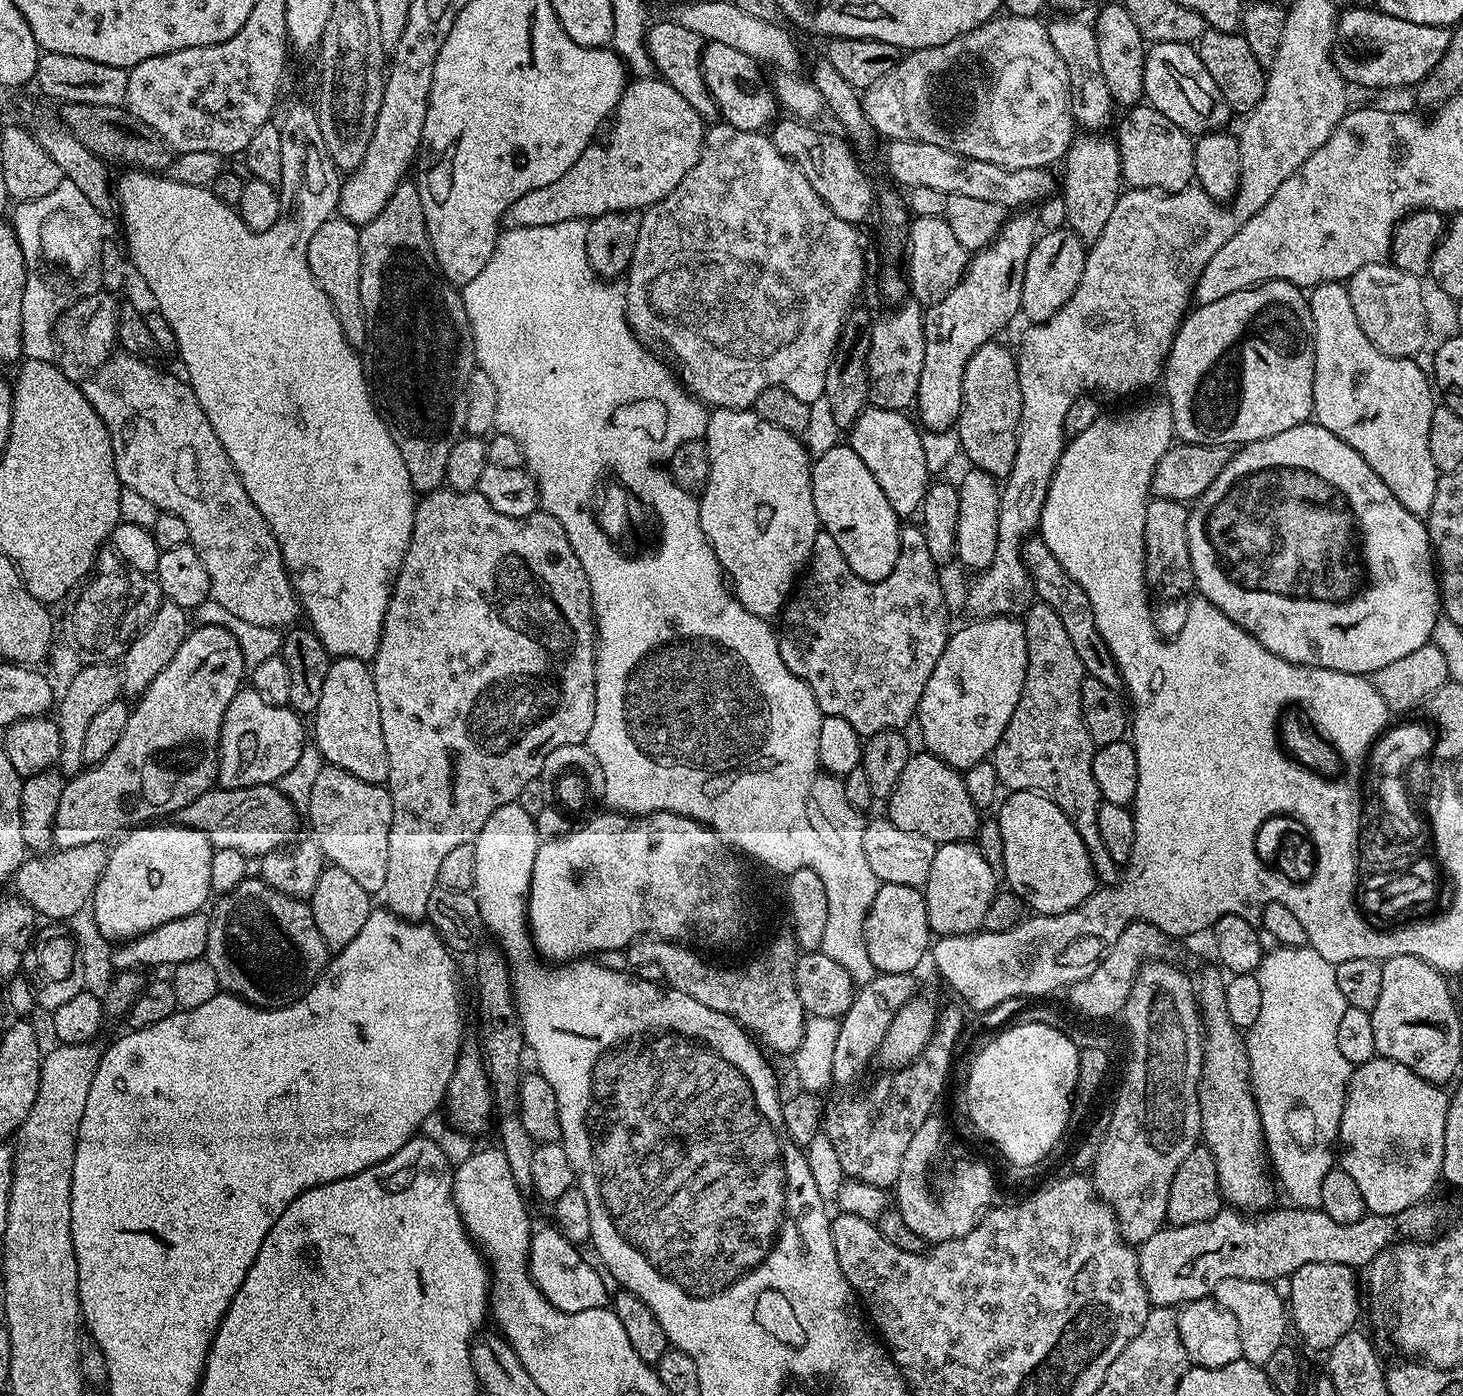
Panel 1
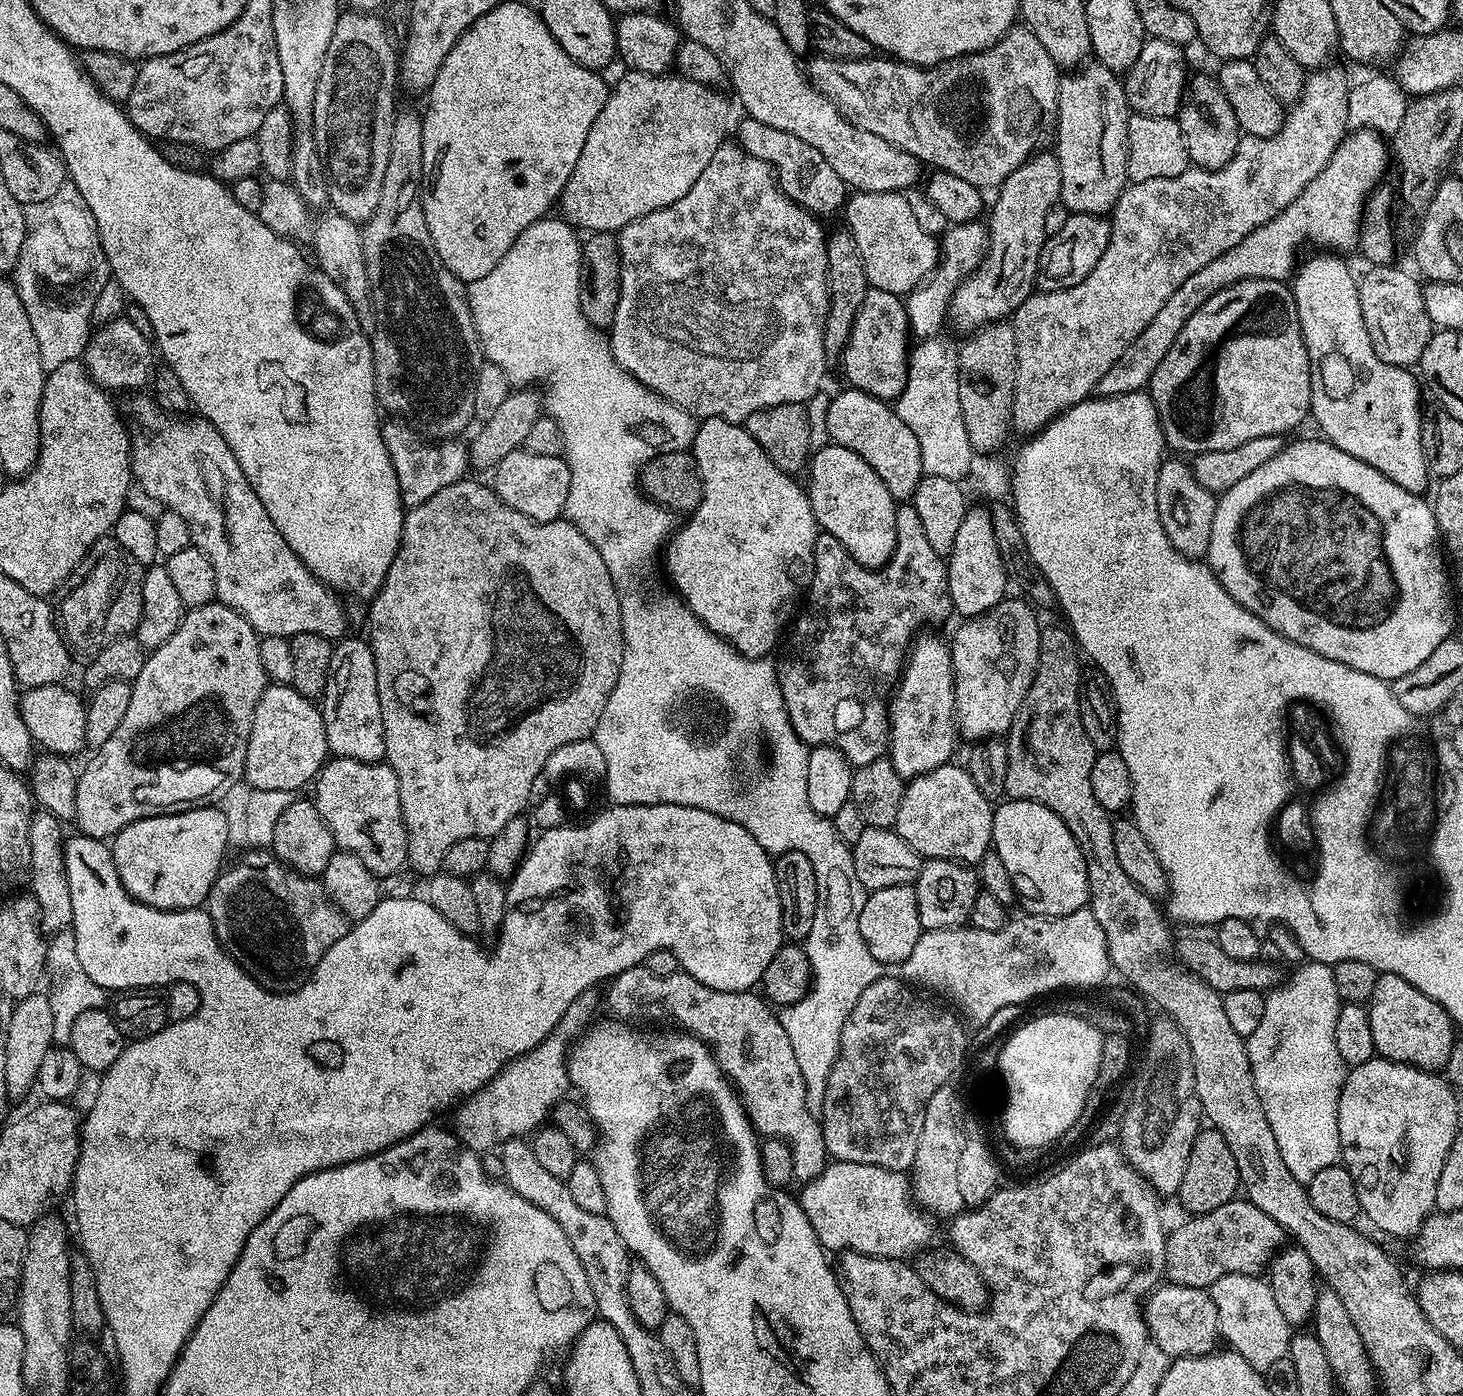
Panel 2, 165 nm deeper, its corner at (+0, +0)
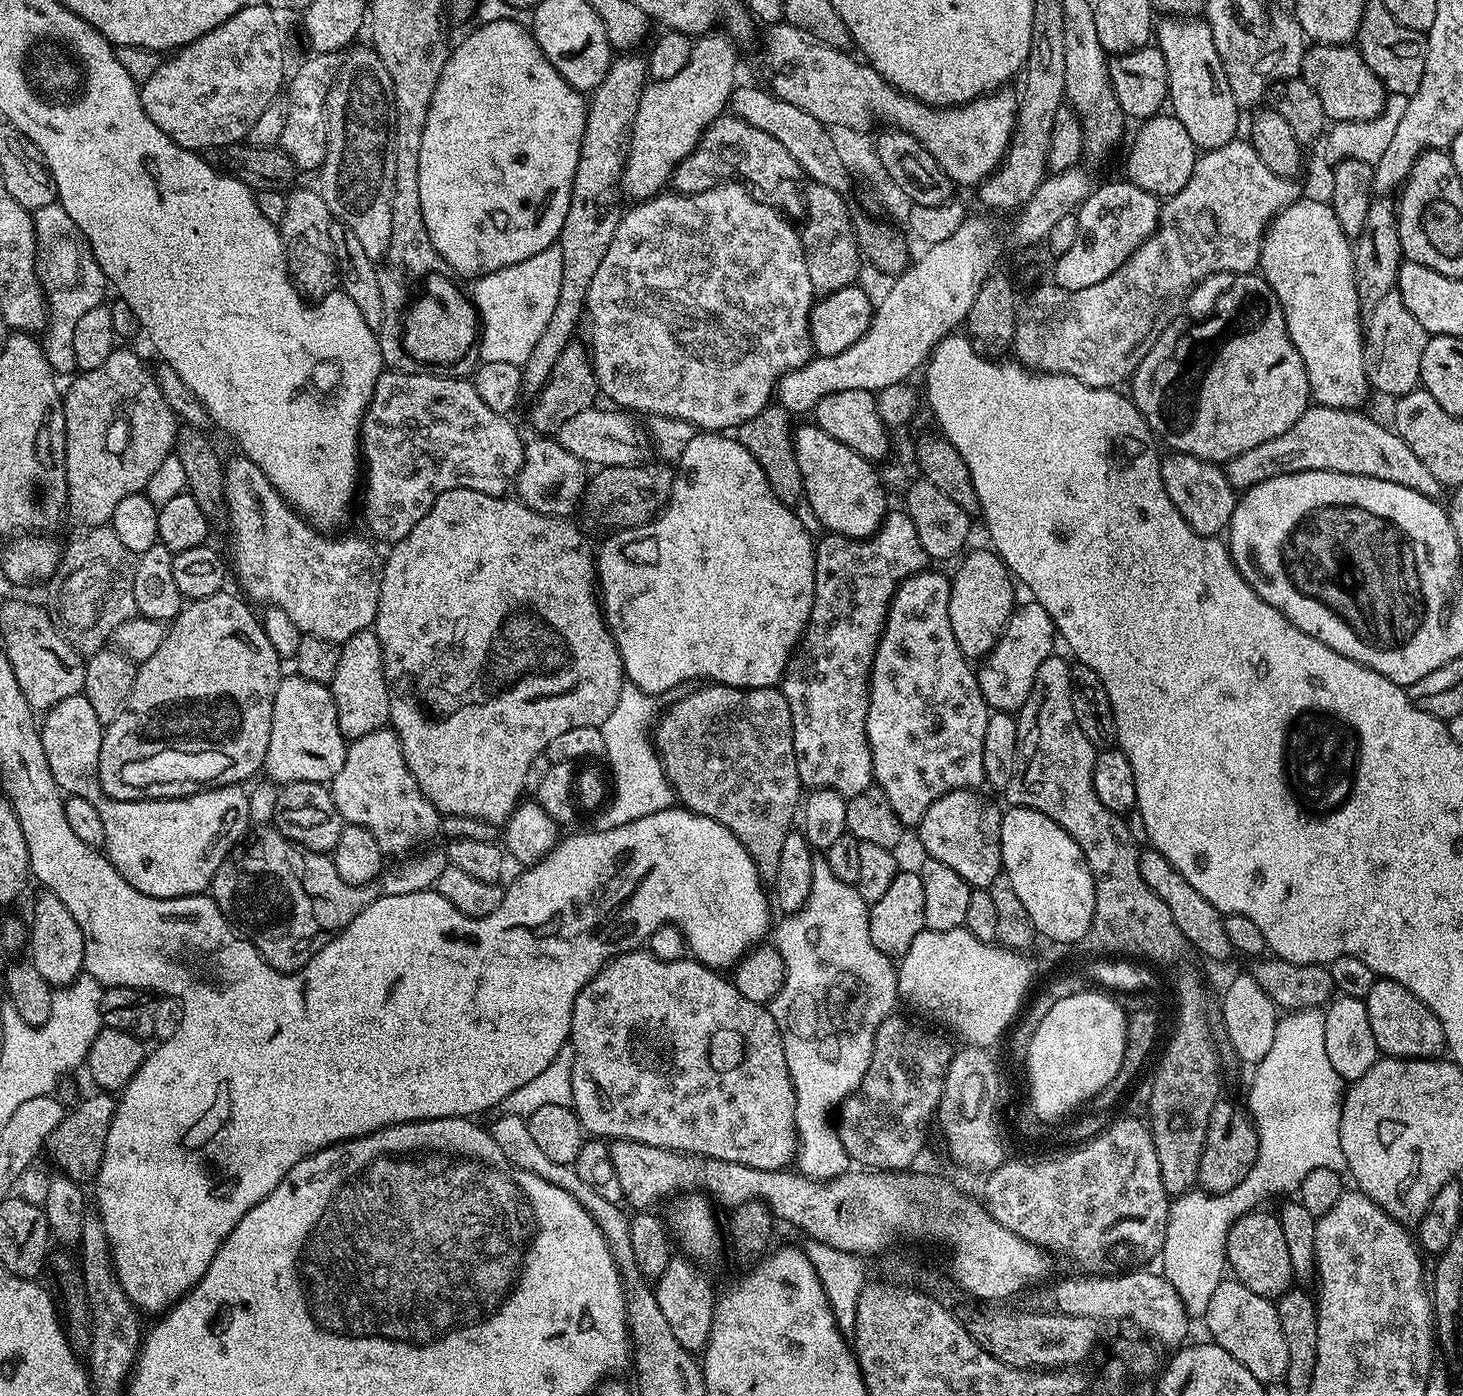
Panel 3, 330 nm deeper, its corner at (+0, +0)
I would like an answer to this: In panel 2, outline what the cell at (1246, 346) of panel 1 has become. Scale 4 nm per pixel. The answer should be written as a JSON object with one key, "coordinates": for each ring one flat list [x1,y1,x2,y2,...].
{"coordinates":[[1240,280,1228,288,1218,290,1218,294,1211,296,1193,314,1190,322,1182,326,1178,338,1174,338,1174,346,1170,346,1166,358,1162,358,1162,366,1154,370,1150,395,1160,415,1160,428,1164,432,1165,445,1169,449,1177,448,1180,452,1188,452,1187,454,1210,450,1234,450,1234,446,1242,446,1242,442,1250,442,1250,438,1283,437,1284,432,1298,427,1304,419,1307,421,1312,410,1312,371,1291,287,1283,280]]}

